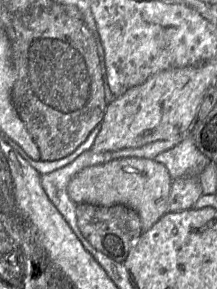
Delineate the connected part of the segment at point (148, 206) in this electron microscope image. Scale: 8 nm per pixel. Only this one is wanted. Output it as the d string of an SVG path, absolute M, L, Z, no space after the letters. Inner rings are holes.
M128 157L82 169L68 184L68 194L76 204L101 206L121 204L134 209L144 231L149 230L168 212L172 178L167 168L154 159Z

